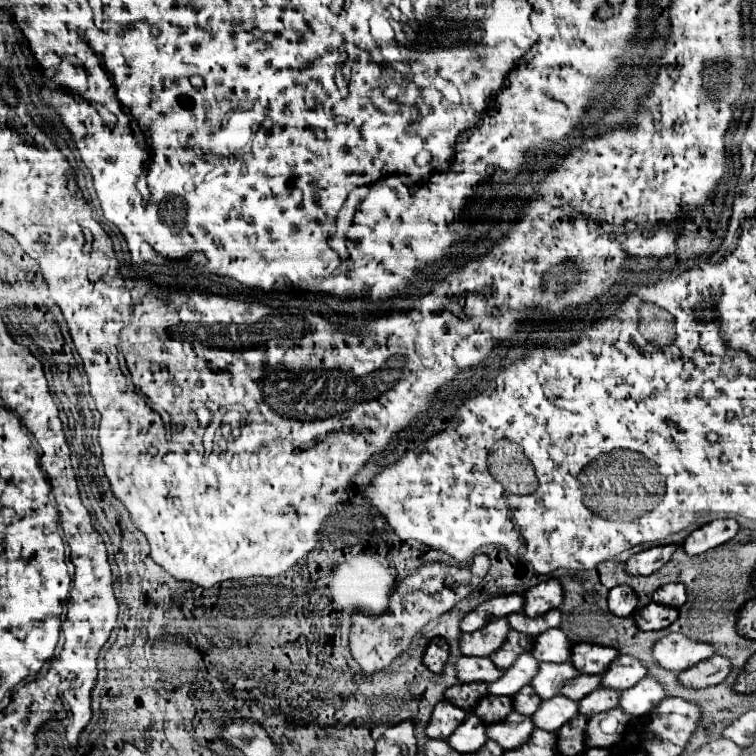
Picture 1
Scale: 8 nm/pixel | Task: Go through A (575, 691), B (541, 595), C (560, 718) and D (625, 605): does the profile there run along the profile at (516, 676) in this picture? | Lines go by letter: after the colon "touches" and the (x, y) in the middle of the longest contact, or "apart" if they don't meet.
A: apart
B: apart
C: apart
D: apart

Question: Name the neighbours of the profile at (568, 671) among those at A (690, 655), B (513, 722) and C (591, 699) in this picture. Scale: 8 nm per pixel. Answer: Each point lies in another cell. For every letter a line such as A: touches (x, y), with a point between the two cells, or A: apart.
A: apart
B: apart
C: apart

